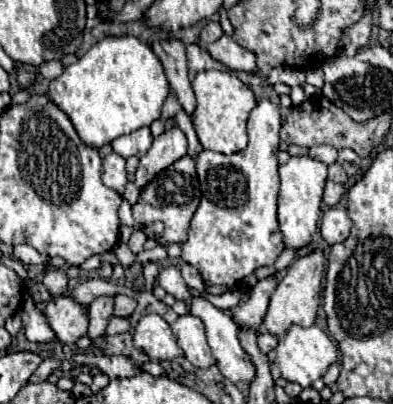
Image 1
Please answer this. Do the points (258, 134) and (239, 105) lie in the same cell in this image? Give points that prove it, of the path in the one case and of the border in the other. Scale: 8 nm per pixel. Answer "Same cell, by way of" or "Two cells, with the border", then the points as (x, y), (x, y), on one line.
Two cells, with the border (204, 149), (212, 151), (213, 154), (220, 155), (231, 155), (244, 150), (248, 144), (247, 120), (251, 110), (255, 107), (256, 100)

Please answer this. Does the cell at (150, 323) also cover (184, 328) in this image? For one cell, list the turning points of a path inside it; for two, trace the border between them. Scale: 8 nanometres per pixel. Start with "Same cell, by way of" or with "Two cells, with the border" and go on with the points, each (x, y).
Two cells, with the border (171, 325), (170, 327), (172, 328), (174, 335), (177, 337), (177, 342), (181, 347), (182, 355)

